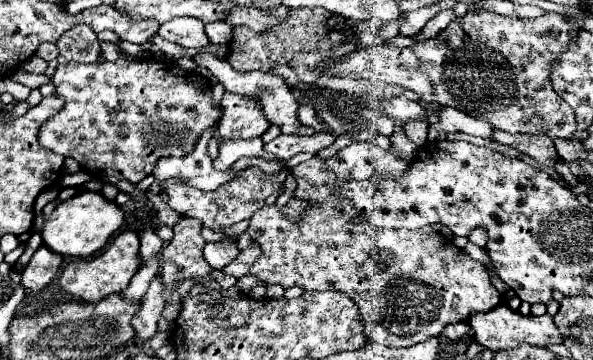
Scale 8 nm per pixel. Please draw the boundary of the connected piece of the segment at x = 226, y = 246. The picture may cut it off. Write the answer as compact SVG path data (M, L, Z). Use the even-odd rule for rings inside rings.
M213 242L213 244L205 244L205 250L203 250L203 256L205 260L217 268L217 270L223 270L229 262L233 262L237 258L239 250L235 244L231 242Z

